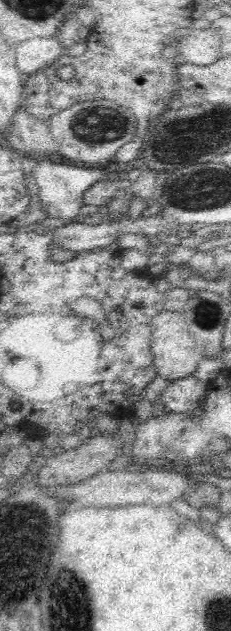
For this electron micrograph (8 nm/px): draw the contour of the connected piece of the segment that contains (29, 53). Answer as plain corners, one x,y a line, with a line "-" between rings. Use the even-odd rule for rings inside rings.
36,37
17,45
16,66
19,73
27,78
29,75
49,67
55,60
66,54
68,54
68,50
54,37

